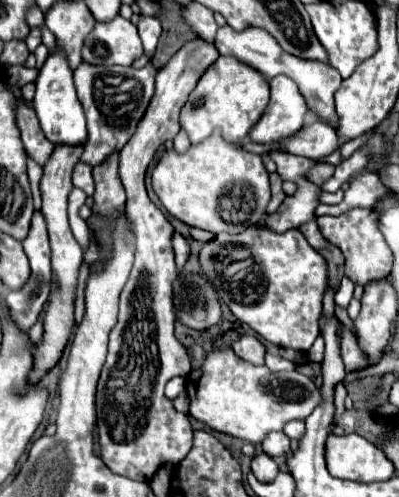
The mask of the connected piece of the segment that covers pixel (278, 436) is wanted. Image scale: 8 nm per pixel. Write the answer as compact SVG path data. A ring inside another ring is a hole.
M271 431L267 433L267 437L263 439L261 443L263 451L271 457L277 457L277 455L287 455L291 449L289 449L289 437L283 433L283 431Z

